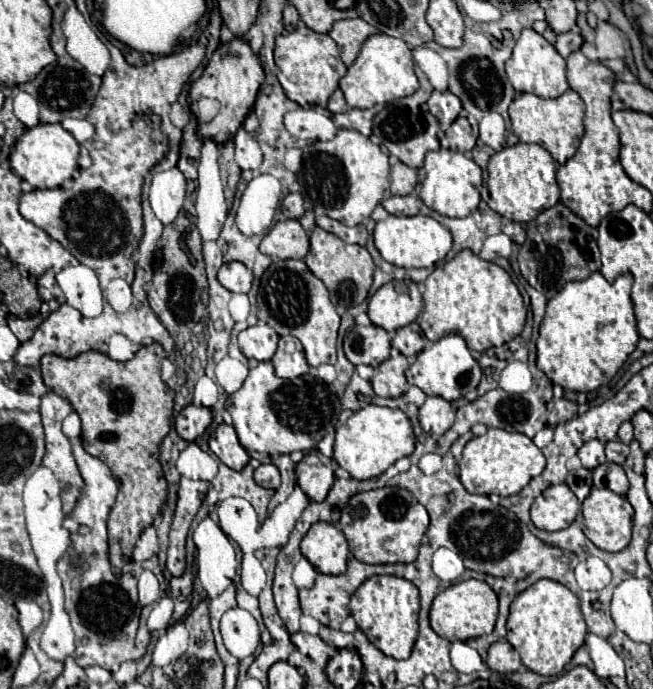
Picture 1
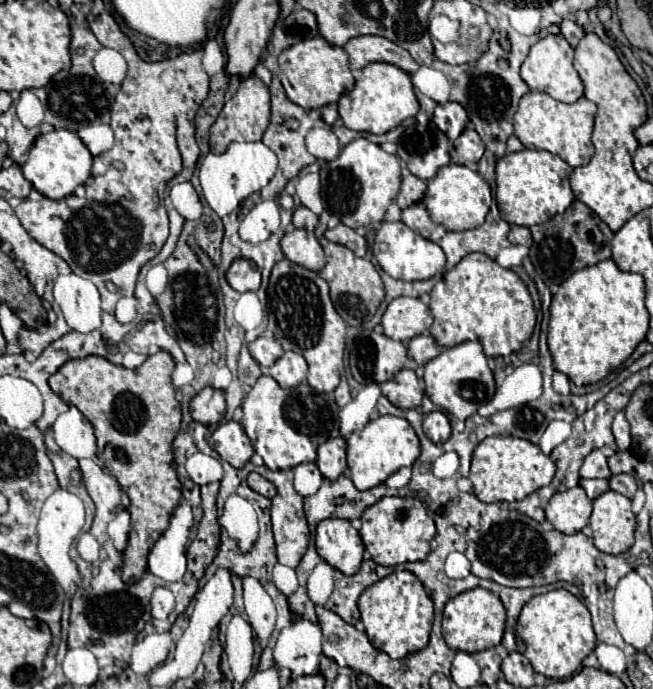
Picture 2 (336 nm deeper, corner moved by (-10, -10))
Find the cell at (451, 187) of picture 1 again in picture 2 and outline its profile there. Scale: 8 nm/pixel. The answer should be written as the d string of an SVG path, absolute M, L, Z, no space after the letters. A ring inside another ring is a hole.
M448 164L438 170L438 174L428 180L424 196L426 210L434 224L442 224L446 230L470 230L484 224L484 218L490 208L490 186L488 182L468 166Z

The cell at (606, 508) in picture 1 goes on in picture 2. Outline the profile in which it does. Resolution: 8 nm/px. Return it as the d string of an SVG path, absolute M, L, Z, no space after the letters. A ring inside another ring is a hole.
M604 492L594 500L590 516L592 540L600 552L624 554L634 544L636 516L630 508L630 500L618 492Z

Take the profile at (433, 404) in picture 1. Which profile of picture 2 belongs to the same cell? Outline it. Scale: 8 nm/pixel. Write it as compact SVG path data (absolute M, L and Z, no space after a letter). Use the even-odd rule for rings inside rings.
M434 410L434 412L426 414L426 418L424 418L424 434L434 444L446 442L450 438L450 422L448 422L448 416L444 412L440 412L440 410Z

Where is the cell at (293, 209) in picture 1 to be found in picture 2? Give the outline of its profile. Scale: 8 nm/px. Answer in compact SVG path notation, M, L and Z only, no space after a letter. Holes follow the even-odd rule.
M298 206L294 210L294 218L292 218L292 224L296 228L302 228L302 230L314 230L316 224L318 224L318 216L314 212L310 212L306 206Z

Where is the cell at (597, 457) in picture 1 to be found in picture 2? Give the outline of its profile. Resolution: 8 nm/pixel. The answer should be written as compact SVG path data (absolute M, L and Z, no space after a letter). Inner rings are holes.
M592 450L584 458L584 464L580 468L580 476L582 478L602 478L602 480L608 480L612 476L610 468L608 468L608 458L600 450Z

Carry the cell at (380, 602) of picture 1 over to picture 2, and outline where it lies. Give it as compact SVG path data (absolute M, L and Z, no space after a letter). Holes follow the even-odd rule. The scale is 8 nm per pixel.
M396 570L376 584L368 586L358 600L358 608L370 642L390 658L400 660L428 646L428 636L434 620L432 600L426 594L422 582L412 572Z

